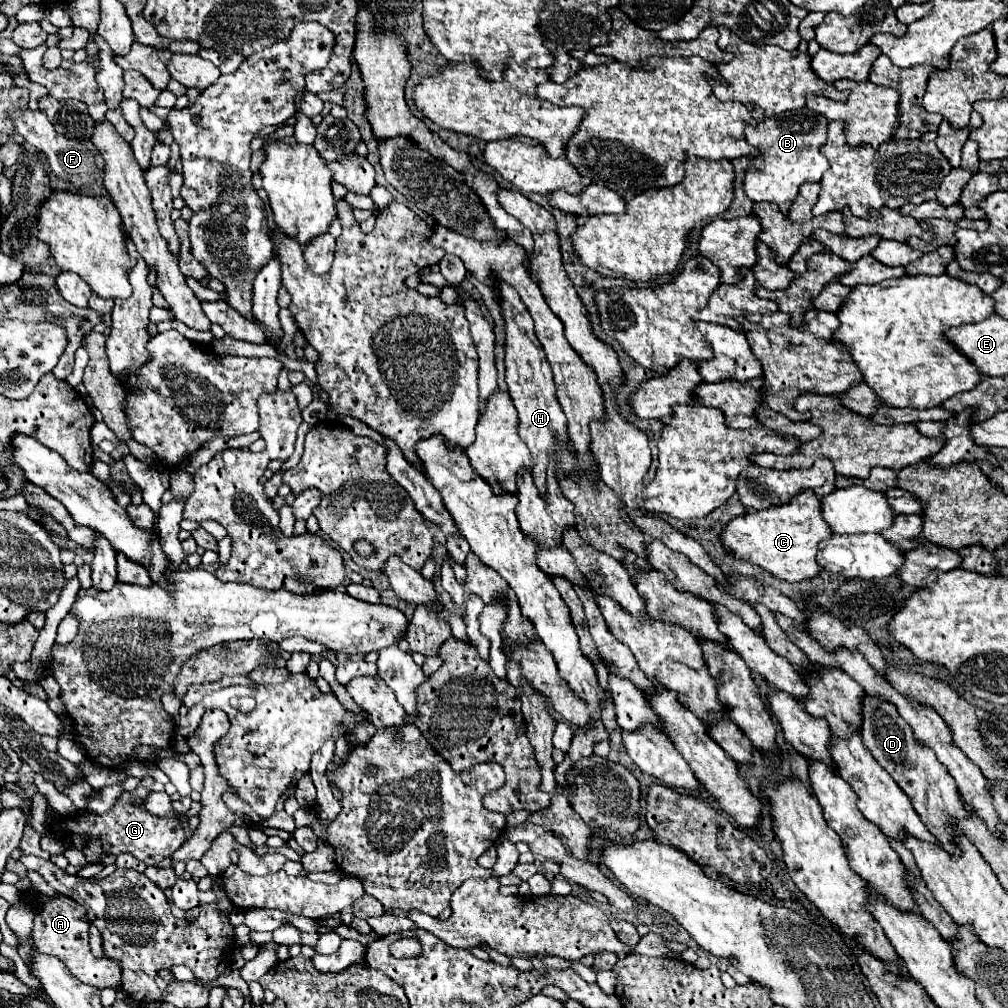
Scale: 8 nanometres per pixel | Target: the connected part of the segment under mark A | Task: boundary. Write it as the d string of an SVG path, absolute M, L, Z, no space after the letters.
M31 891L31 899L29 899L31 907L37 909L35 915L35 923L33 923L33 943L35 947L45 953L45 955L53 955L57 959L61 959L65 963L65 967L83 983L105 989L105 987L117 987L121 983L121 969L115 961L107 961L107 959L97 959L91 953L89 947L89 927L91 921L85 913L85 907L79 905L77 901L73 901L71 897L59 895L59 897L45 897L41 893Z

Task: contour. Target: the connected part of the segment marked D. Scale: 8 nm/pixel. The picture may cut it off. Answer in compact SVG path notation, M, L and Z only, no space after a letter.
M865 693L861 699L861 737L865 747L871 751L875 761L899 783L903 793L911 799L915 811L919 813L925 827L939 839L939 843L953 855L959 855L959 851L953 847L953 833L947 827L949 823L957 823L957 817L967 817L969 811L963 807L957 791L957 783L953 783L953 777L941 763L937 763L937 757L929 747L921 747L917 739L913 739L913 731L901 715L897 715L897 707L891 703L873 703L869 695Z

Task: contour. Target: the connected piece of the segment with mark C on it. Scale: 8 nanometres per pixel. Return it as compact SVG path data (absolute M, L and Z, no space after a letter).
M803 491L793 497L789 505L769 507L765 511L747 511L743 517L733 519L721 533L723 547L729 549L737 559L755 563L779 579L803 581L813 579L821 573L817 567L817 547L821 539L829 539L829 523L821 519L821 499L813 491Z

